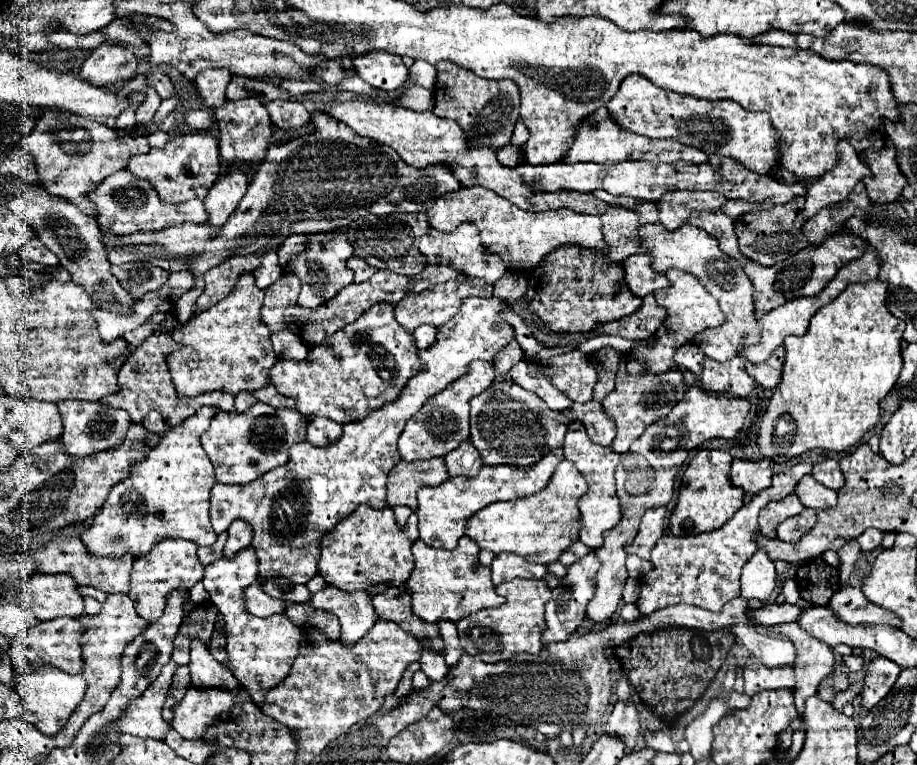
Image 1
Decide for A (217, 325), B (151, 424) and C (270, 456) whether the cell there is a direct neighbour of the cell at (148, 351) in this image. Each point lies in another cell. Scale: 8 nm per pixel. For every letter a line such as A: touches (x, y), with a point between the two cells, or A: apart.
A: touches (172, 380)
B: touches (158, 413)
C: touches (224, 410)

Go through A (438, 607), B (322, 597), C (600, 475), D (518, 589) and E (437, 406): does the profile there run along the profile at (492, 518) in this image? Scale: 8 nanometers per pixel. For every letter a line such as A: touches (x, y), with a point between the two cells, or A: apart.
A: touches (473, 541)
B: apart
C: touches (582, 496)
D: apart
E: apart

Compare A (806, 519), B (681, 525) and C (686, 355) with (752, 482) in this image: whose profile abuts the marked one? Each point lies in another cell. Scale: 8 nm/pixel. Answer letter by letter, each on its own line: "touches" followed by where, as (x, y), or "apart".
A: apart
B: touches (732, 482)
C: apart

